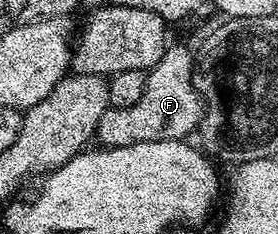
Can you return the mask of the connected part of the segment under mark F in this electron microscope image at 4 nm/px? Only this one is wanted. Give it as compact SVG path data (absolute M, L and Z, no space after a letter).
M172 43L161 60L146 73L145 94L127 109L108 108L101 116L97 131L100 147L131 147L133 144L182 141L201 120L203 106L195 81L195 56L183 46Z

